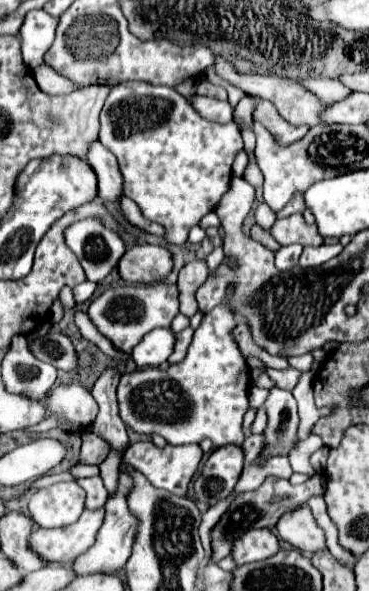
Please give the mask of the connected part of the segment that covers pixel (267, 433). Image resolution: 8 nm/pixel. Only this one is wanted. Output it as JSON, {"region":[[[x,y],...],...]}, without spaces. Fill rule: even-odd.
{"region":[[[269,389],[269,397],[263,405],[267,409],[267,429],[263,431],[263,449],[259,459],[255,461],[257,465],[263,465],[269,457],[277,455],[289,455],[291,449],[299,443],[297,437],[297,401],[291,395],[291,391],[285,389]]]}

